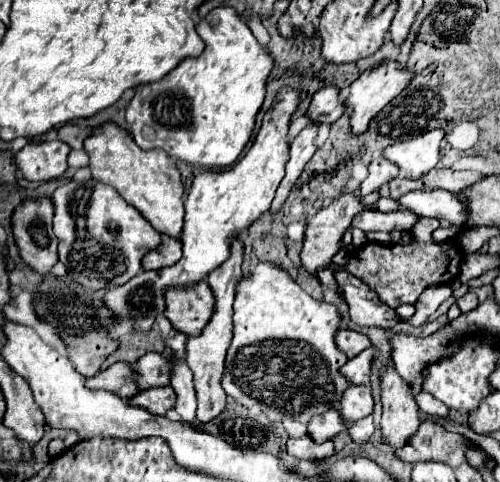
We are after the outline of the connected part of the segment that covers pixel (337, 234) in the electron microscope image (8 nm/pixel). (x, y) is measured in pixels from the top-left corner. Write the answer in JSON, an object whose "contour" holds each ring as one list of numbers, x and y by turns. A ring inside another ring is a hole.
{"contour":[[341,193,341,195,335,197,327,207,321,207,321,209,307,221,305,241,303,241,303,251,301,251,301,261,303,261,305,271,309,271,311,275,315,275,317,269,321,269,321,267,325,267,325,265,331,265,333,255,341,249,341,239,343,239,345,231,351,227,353,215,357,215,357,213,361,213,361,211,366,209,387,213,398,210,399,204,393,203,391,197,381,197,377,203,369,207,369,205,363,205,353,193]]}

